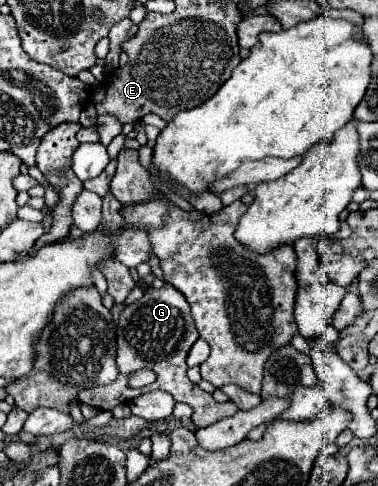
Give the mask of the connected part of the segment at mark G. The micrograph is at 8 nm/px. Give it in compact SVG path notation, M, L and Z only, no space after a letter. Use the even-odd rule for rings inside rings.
M165 283L161 289L149 289L139 301L133 305L127 305L119 319L117 319L117 367L119 377L105 387L95 389L83 389L79 393L79 401L97 409L113 409L121 403L129 403L135 397L149 393L149 391L167 391L173 395L177 403L187 403L193 407L193 423L195 427L207 427L219 419L231 417L239 407L233 401L217 403L211 393L199 389L197 383L193 383L185 373L185 357L191 349L191 345L199 339L189 303L173 285ZM139 369L153 369L157 379L141 389L129 387L129 373L135 373Z

